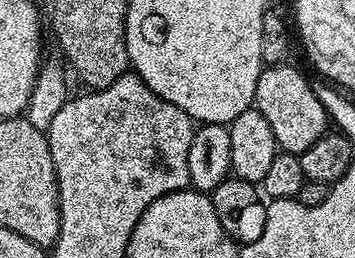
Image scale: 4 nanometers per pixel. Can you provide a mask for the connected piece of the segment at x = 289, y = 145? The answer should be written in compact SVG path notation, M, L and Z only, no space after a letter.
M276 63L264 66L263 72L257 77L257 89L255 90L254 110L259 111L269 121L269 129L273 129L275 146L279 151L287 151L291 155L300 155L329 131L329 118L321 101L317 99L317 93L312 87L312 80L307 80L297 68L287 63Z

